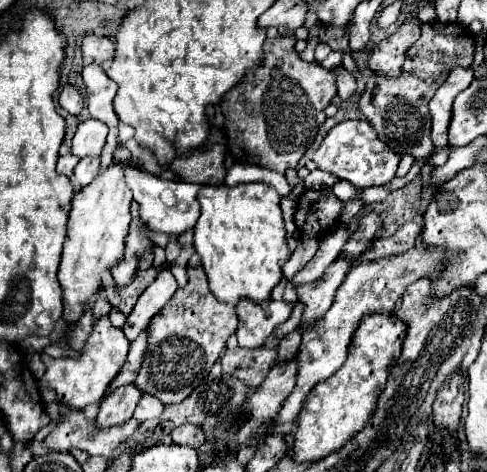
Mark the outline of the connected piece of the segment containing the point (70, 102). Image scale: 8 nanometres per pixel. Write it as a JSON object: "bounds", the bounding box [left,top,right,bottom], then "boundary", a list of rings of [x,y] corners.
{"bounds":[58,83,84,115],"boundary":[[[66,83],[66,85],[64,85],[64,89],[60,91],[58,101],[60,101],[60,105],[62,105],[68,113],[72,113],[72,115],[78,115],[78,113],[82,111],[82,107],[84,107],[82,91],[80,91],[76,85],[72,85],[72,83]]]}

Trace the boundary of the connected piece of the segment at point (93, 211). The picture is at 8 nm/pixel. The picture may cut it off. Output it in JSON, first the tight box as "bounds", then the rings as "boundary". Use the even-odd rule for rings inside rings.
{"bounds":[58,161,136,325],"boundary":[[[122,161],[120,165],[108,167],[100,173],[94,183],[82,187],[70,209],[68,221],[68,239],[62,251],[62,263],[58,271],[60,285],[64,289],[64,323],[74,325],[80,321],[86,309],[94,303],[96,295],[104,289],[102,273],[110,273],[122,259],[126,251],[126,237],[130,229],[130,189],[122,179],[122,165],[136,165],[136,161]]]}

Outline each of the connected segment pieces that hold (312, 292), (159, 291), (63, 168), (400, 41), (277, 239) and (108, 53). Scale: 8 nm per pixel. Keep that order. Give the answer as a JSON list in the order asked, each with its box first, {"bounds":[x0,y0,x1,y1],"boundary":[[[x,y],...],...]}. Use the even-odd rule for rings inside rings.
[{"bounds":[298,257,352,329],"boundary":[[[338,257],[324,273],[324,277],[320,277],[314,283],[308,285],[298,285],[298,297],[302,303],[306,303],[306,311],[300,323],[300,329],[304,329],[306,325],[314,323],[314,319],[318,319],[318,315],[322,315],[322,311],[326,311],[326,307],[330,307],[332,299],[334,299],[334,291],[340,287],[340,283],[344,281],[344,277],[348,275],[352,267],[350,259],[342,259]]]},{"bounds":[124,267,178,341],"boundary":[[[164,267],[160,275],[154,279],[154,283],[148,285],[148,289],[140,295],[134,311],[128,315],[128,323],[124,325],[124,331],[130,341],[134,341],[148,327],[152,317],[162,311],[162,307],[170,301],[176,289],[178,289],[178,283],[172,277],[170,267]]]},{"bounds":[56,153,80,177],"boundary":[[[72,153],[62,155],[62,157],[58,159],[58,167],[56,167],[56,171],[62,173],[62,175],[66,175],[66,177],[72,177],[72,171],[74,171],[74,167],[76,167],[78,161],[80,161],[80,159],[78,159],[76,155],[72,155]]]},{"bounds":[368,19,420,75],"boundary":[[[414,19],[406,21],[398,33],[384,39],[376,47],[376,51],[368,59],[368,67],[376,73],[398,75],[404,63],[404,53],[412,43],[418,41],[418,35],[420,35],[420,21],[414,21]]]},{"bounds":[194,183,292,305],"boundary":[[[244,183],[236,187],[204,187],[204,191],[198,193],[198,203],[200,217],[194,225],[194,247],[208,275],[210,291],[214,293],[214,297],[230,305],[238,305],[244,299],[248,299],[254,305],[264,305],[266,301],[270,301],[272,289],[284,279],[282,265],[292,255],[286,241],[284,219],[280,211],[280,195],[276,193],[276,189],[266,183]]]},{"bounds":[82,33,116,65],"boundary":[[[92,33],[82,39],[84,65],[88,65],[88,63],[108,65],[114,59],[114,53],[116,53],[116,43],[112,37],[100,37],[100,35]]]}]

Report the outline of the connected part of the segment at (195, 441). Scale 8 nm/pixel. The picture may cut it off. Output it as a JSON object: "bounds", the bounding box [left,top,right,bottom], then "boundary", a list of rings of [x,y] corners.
{"bounds":[170,425,206,449],"boundary":[[[180,425],[178,429],[174,429],[174,431],[170,433],[170,437],[172,437],[174,443],[190,445],[190,447],[194,447],[194,449],[198,449],[200,445],[204,445],[204,441],[206,441],[206,435],[204,435],[202,429],[196,427],[196,425]]]}

